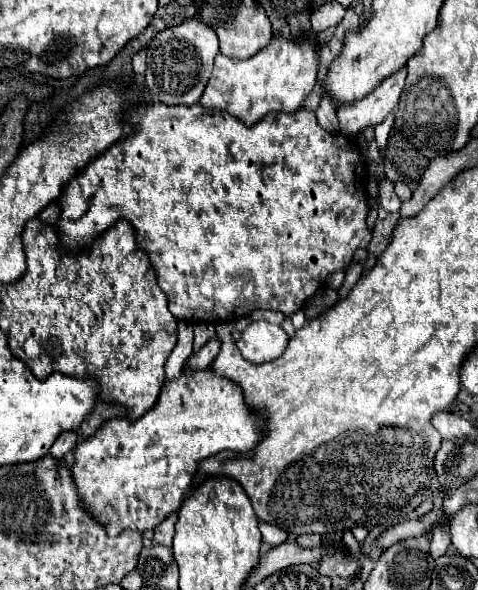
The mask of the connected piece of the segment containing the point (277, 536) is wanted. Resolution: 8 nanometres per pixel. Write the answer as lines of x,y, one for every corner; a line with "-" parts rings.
259,523
259,529
263,533
263,543
267,543
271,547
277,547
287,539
287,533
283,533
283,529
279,529
271,523

